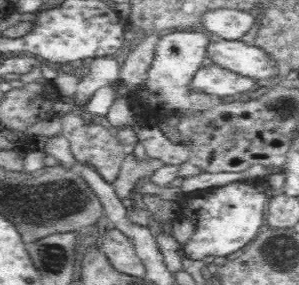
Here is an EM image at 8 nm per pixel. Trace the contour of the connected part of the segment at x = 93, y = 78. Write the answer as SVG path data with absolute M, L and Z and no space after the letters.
M100 57L85 69L84 79L78 84L76 93L69 98L74 112L83 121L83 126L88 128L92 122L92 112L88 111L88 102L92 100L95 92L107 85L113 85L118 81L118 60Z

